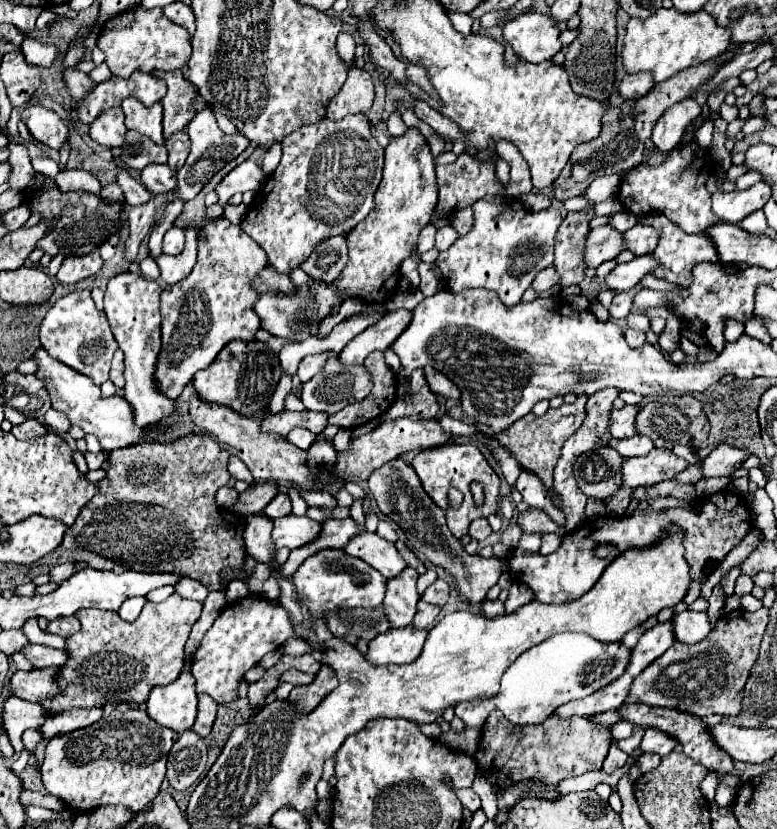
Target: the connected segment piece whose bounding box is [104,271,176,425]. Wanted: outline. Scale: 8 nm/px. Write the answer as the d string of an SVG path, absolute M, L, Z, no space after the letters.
M126 271L126 273L118 273L108 281L106 297L104 297L104 313L110 321L114 339L118 341L120 349L126 355L124 397L134 407L138 425L150 425L150 423L160 425L176 409L176 401L168 401L162 393L156 393L156 383L152 383L152 369L156 365L156 357L160 351L160 323L162 323L160 295L162 289L156 281Z

